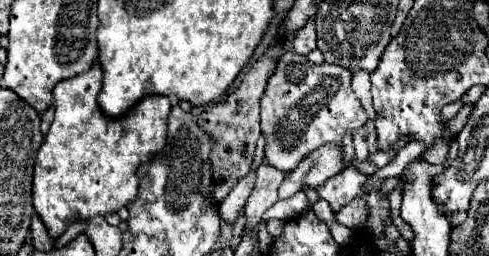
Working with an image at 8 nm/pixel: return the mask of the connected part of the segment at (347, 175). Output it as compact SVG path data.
M347 166L345 172L329 178L325 184L321 184L321 188L317 188L317 194L319 194L319 198L327 200L333 210L341 210L353 198L369 194L369 188L365 186L367 178L369 176L355 170L355 166Z

